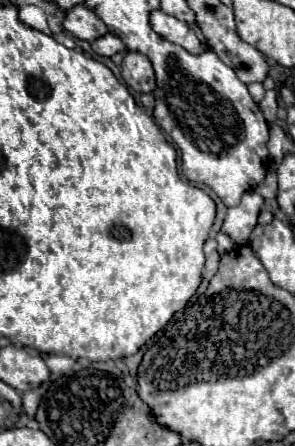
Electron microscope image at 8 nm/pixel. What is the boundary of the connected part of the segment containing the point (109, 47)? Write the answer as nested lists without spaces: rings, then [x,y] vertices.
[[[106,33],[104,37],[98,37],[94,43],[92,43],[92,49],[96,55],[102,55],[102,57],[112,57],[120,51],[124,51],[124,43],[120,41],[120,37],[112,35],[112,33]]]

